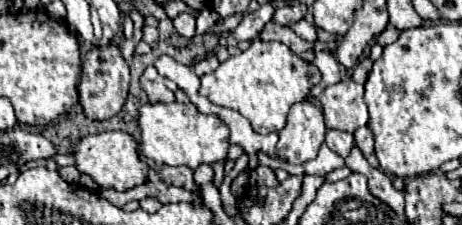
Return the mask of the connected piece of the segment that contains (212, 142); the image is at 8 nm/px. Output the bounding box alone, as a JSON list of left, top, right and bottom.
[138,103,228,169]

